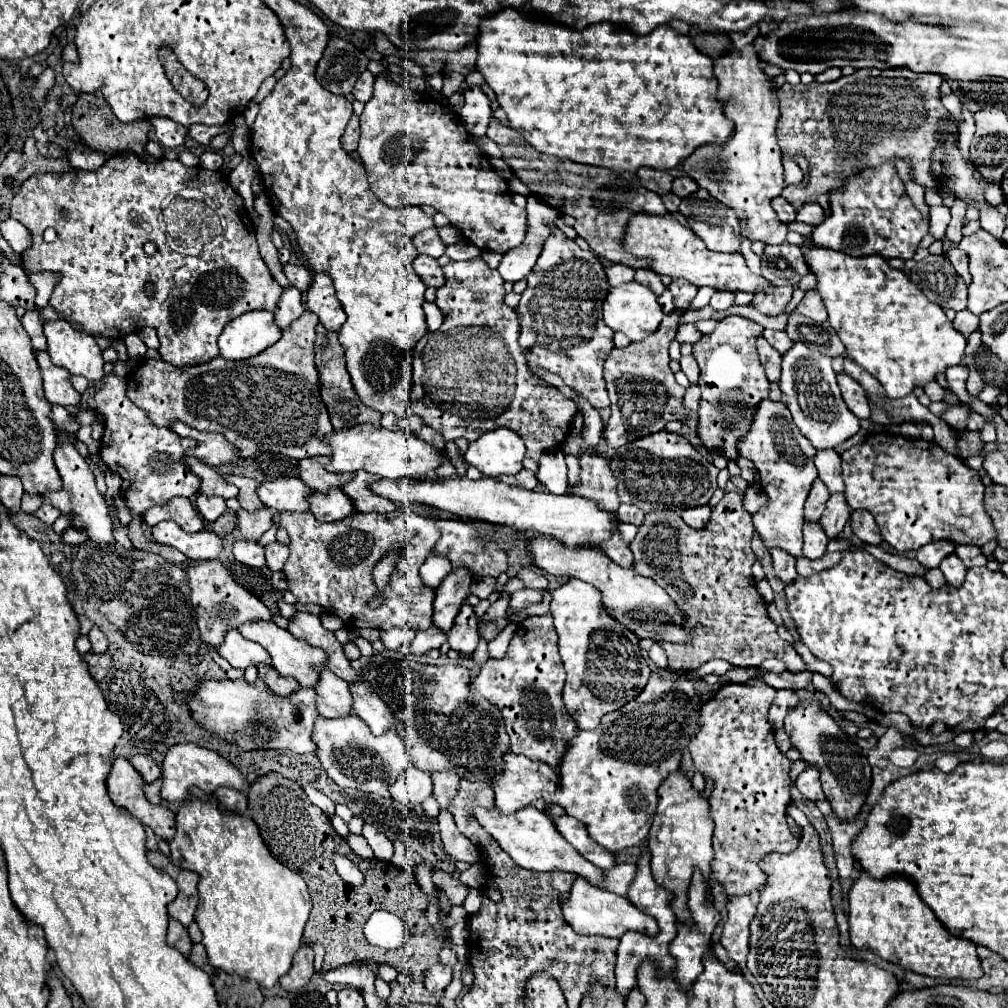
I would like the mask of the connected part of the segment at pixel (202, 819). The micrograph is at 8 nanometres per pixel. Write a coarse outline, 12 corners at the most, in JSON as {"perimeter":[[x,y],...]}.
{"perimeter":[[190,789],[174,865],[200,875],[210,963],[270,989],[312,909],[248,815]]}

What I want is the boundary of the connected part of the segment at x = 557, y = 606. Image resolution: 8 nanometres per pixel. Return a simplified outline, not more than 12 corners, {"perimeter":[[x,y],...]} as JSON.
{"perimeter":[[592,585],[552,591],[566,669],[578,729],[636,699],[646,659],[598,651],[590,635],[624,631]]}

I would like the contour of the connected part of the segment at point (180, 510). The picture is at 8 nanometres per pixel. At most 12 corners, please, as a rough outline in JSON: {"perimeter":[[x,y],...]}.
{"perimeter":[[186,497],[156,505],[144,513],[144,523],[176,521],[188,533],[204,527]]}

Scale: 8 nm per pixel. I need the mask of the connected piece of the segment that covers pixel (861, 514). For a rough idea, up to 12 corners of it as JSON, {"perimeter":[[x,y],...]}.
{"perimeter":[[860,509],[850,517],[852,533],[866,545],[880,545],[874,517]]}

